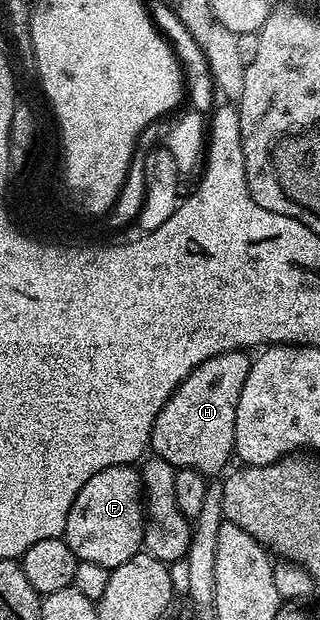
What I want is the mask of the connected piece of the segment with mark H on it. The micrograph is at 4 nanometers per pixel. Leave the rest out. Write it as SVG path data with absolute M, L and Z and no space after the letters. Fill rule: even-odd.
M223 351L202 361L202 365L194 368L177 385L176 392L166 401L166 405L162 405L152 426L151 450L166 461L170 461L170 465L177 469L185 467L194 469L206 477L219 476L229 466L227 465L228 458L230 460L233 458L236 449L234 425L236 424L238 397L242 397L242 385L246 385L246 377L251 368L252 359L248 351Z

